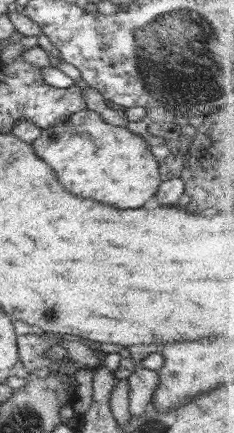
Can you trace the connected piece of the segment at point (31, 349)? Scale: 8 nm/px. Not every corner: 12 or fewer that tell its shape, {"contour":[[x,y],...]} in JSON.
{"contour":[[37,330],[19,335],[20,361],[31,373],[55,361],[45,353],[66,337]]}

